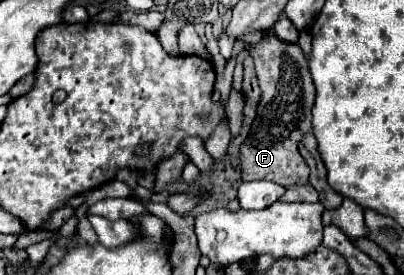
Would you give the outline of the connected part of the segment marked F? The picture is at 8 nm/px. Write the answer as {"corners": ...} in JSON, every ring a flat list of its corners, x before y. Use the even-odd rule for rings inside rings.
{"corners":[[265,33,265,37,257,45,247,45,245,49,255,61,261,101,251,131,239,149,241,177,243,181,265,179,283,187,303,185,309,181,309,175,307,165,297,151,297,145,303,133,311,131,311,107,315,103,315,87,307,59,303,57,299,45,283,43,273,33]]}

